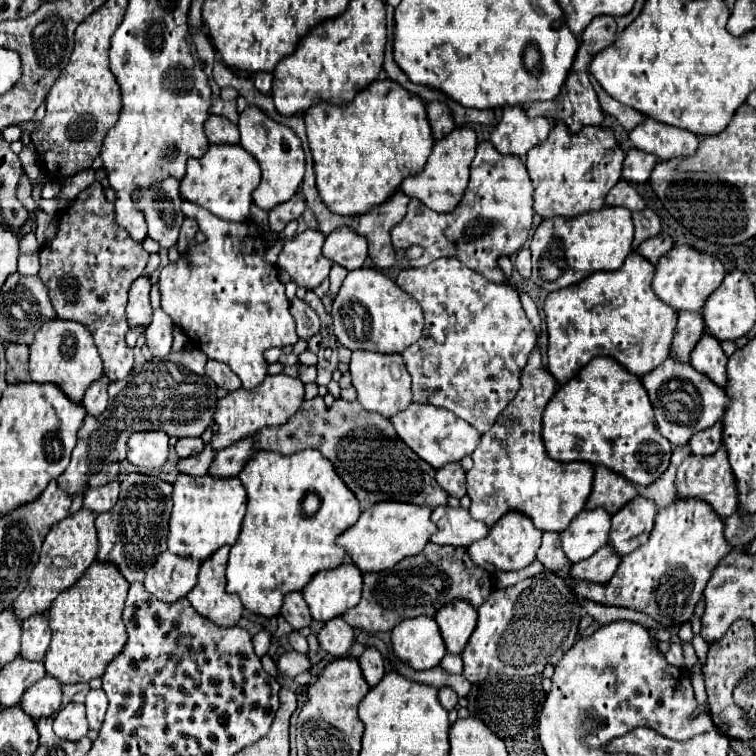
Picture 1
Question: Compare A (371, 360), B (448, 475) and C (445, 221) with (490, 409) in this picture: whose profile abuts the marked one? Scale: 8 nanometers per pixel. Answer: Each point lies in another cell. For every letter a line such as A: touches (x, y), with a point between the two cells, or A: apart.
A: touches (408, 375)
B: apart
C: touches (463, 264)

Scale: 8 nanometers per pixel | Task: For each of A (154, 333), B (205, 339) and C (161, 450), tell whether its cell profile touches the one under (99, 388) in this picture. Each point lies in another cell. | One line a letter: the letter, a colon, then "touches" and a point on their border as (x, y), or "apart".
A: apart
B: apart
C: apart

